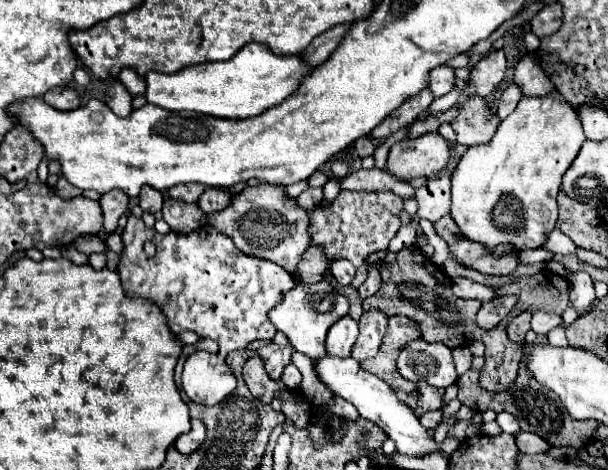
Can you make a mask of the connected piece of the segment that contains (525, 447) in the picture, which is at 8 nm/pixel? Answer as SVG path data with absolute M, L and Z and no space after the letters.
M519 432L515 434L517 438L517 446L523 454L543 454L551 450L551 444L547 444L543 438L535 436L533 432Z

